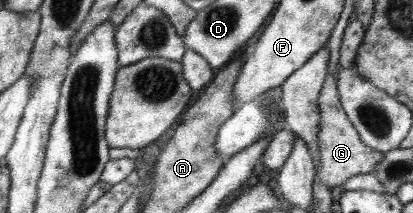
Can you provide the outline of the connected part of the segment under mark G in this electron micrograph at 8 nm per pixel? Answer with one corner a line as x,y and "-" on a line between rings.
327,75
318,97
318,110
320,122
318,122
316,139
319,145
319,168
316,169
316,178
320,180
320,183
333,188
344,185
349,177
354,177
359,173
372,174
378,162
382,161
384,153
368,147
360,140
359,134
342,108
342,102
338,96
338,81
335,76

